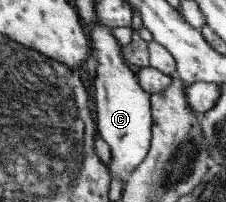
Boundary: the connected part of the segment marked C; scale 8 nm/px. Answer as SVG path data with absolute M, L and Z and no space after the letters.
M95 16L94 26L89 28L91 53L98 59L97 76L92 80L95 91L98 135L111 147L113 163L111 174L124 182L147 158L152 145L153 118L151 96L138 81L137 69L130 66L121 54L121 45L112 28Z

